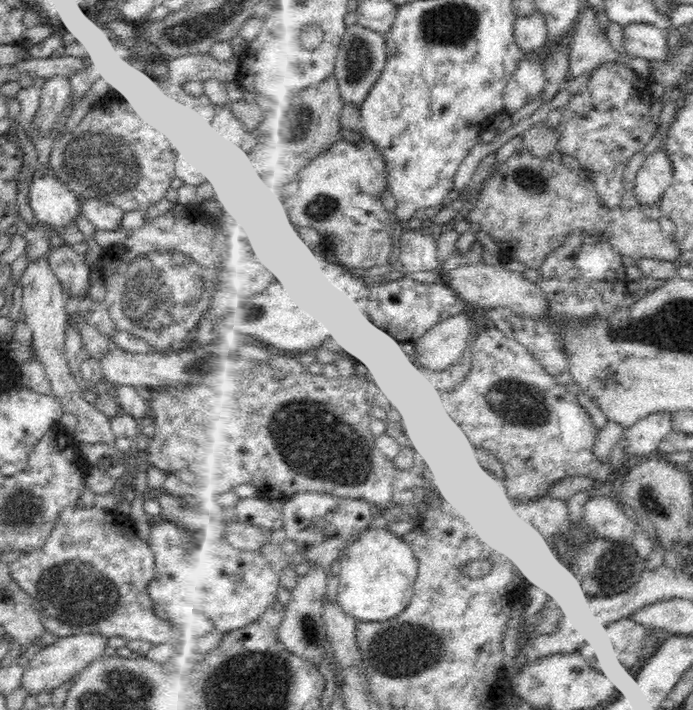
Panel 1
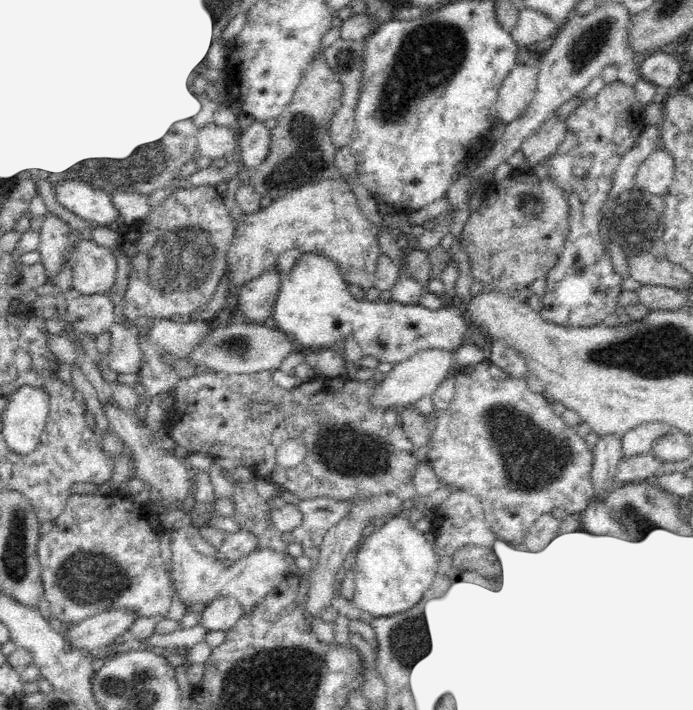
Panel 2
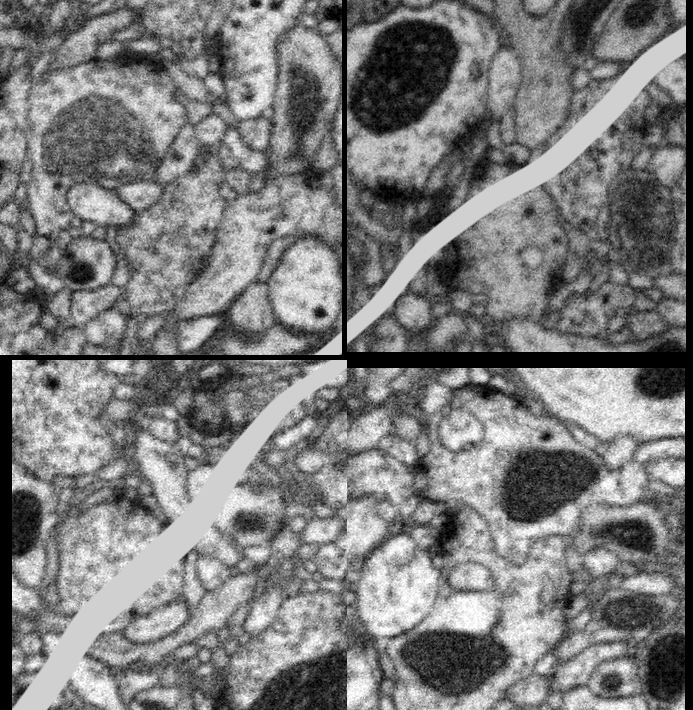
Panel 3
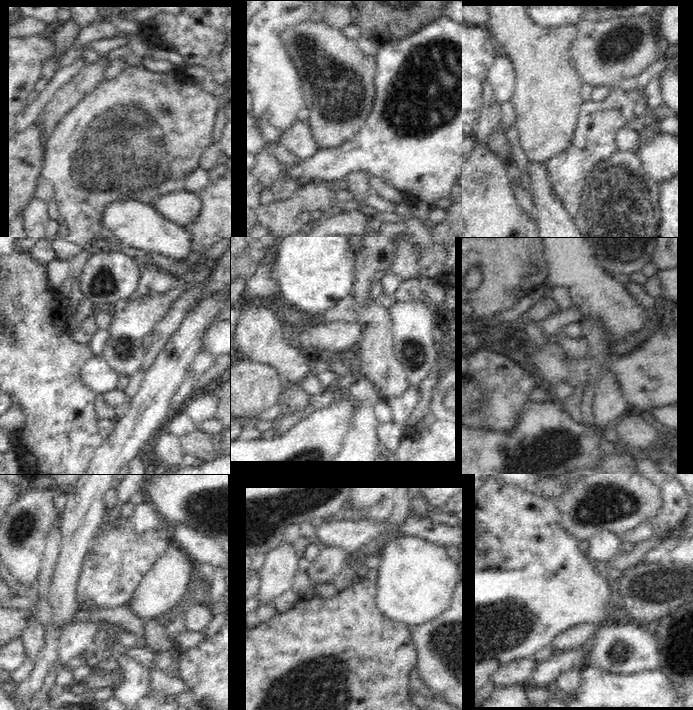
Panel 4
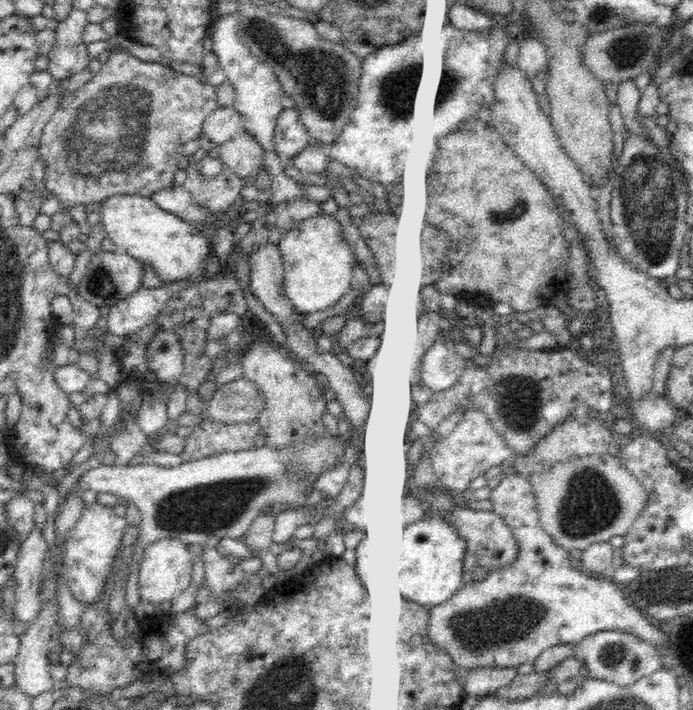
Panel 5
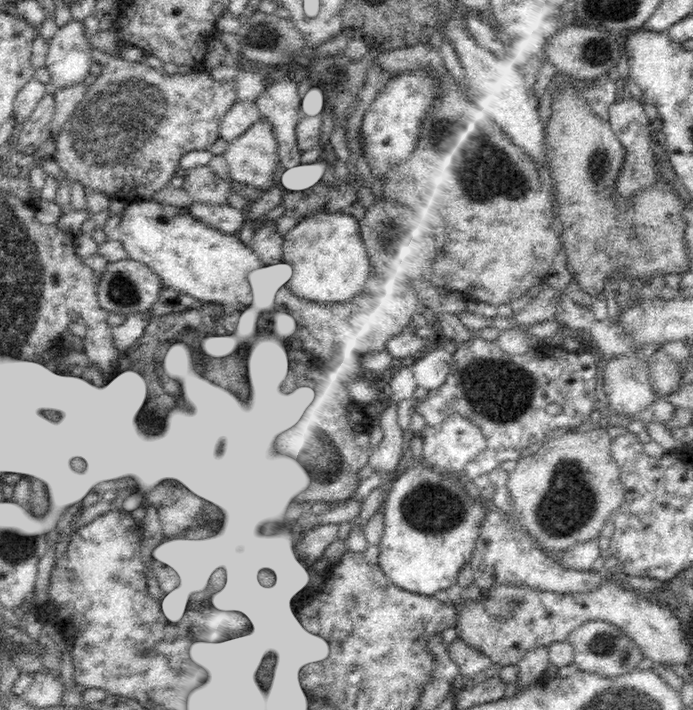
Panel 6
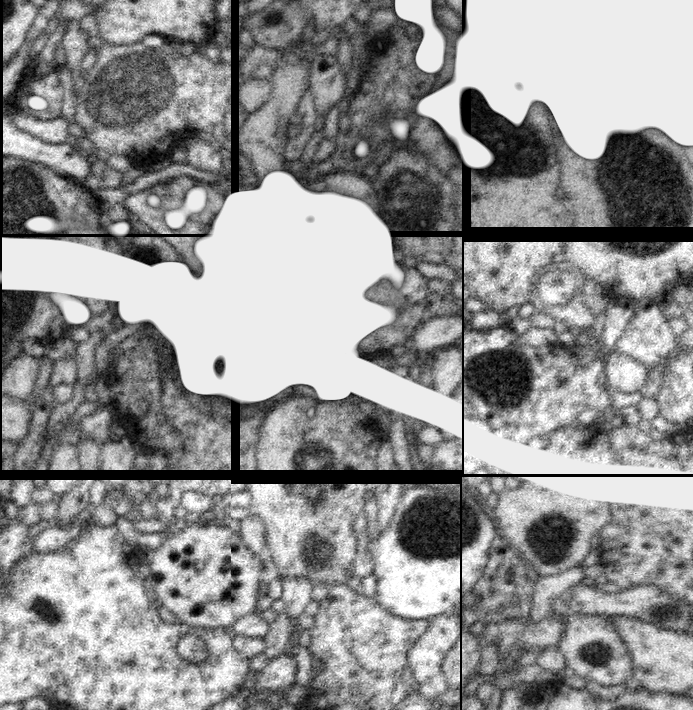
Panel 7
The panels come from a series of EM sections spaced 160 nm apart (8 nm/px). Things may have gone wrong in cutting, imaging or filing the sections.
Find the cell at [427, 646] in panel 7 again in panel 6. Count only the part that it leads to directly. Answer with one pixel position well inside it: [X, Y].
[446, 669]

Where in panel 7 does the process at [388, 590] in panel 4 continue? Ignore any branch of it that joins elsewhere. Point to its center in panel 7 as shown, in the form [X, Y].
[432, 558]

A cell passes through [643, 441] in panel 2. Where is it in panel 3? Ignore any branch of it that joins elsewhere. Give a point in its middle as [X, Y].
[669, 448]

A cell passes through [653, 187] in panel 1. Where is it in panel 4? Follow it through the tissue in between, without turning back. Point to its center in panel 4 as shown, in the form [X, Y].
[662, 161]

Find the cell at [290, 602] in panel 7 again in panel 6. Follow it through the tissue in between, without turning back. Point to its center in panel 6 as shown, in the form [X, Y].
[311, 548]

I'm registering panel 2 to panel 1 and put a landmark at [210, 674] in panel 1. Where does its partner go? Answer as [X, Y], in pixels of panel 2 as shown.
[221, 673]

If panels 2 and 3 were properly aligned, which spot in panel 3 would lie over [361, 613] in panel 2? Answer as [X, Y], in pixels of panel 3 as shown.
[363, 636]

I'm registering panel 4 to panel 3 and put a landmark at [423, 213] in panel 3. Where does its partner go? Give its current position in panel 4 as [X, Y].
[451, 224]

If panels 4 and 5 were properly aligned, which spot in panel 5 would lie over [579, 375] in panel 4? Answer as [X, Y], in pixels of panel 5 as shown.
[609, 374]

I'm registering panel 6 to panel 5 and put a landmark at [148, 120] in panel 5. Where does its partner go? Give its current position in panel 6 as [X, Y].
[153, 127]

